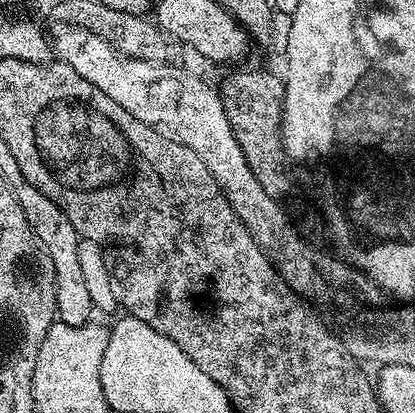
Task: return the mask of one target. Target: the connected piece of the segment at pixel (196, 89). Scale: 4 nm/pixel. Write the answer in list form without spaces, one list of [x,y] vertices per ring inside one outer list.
[[[60,24],[55,28],[57,30],[50,34],[51,53],[59,61],[74,68],[84,80],[90,80],[100,92],[106,92],[116,104],[122,104],[134,120],[142,120],[142,124],[202,156],[234,212],[272,259],[273,266],[288,281],[291,290],[308,300],[317,298],[320,302],[337,302],[340,306],[348,306],[351,302],[376,306],[385,301],[386,295],[379,286],[369,282],[347,261],[323,254],[320,248],[304,239],[293,223],[292,226],[288,223],[281,203],[270,197],[266,188],[258,184],[254,172],[250,172],[250,164],[246,164],[246,156],[242,156],[242,148],[238,148],[230,120],[226,120],[220,91],[208,83],[207,77],[191,75],[178,64],[147,62],[121,54],[111,42],[81,26]]]

